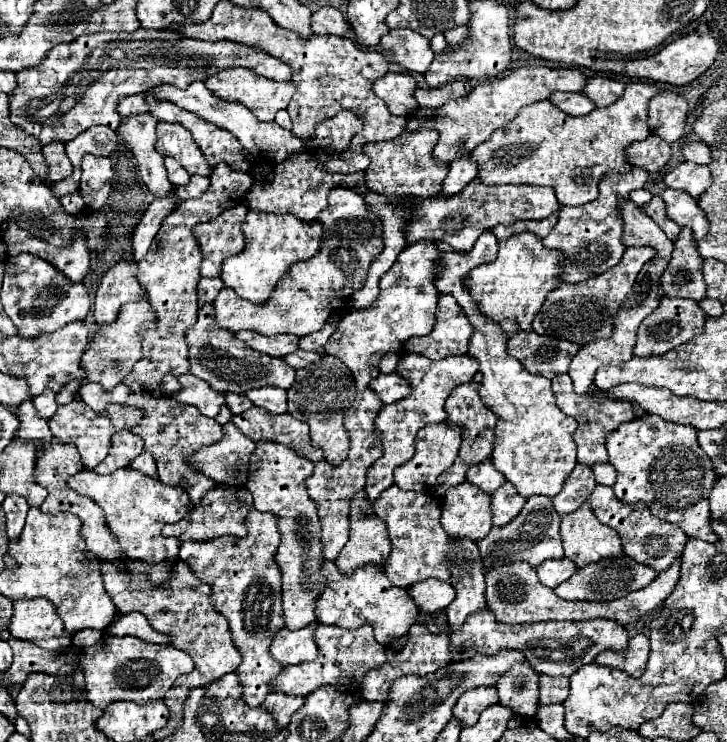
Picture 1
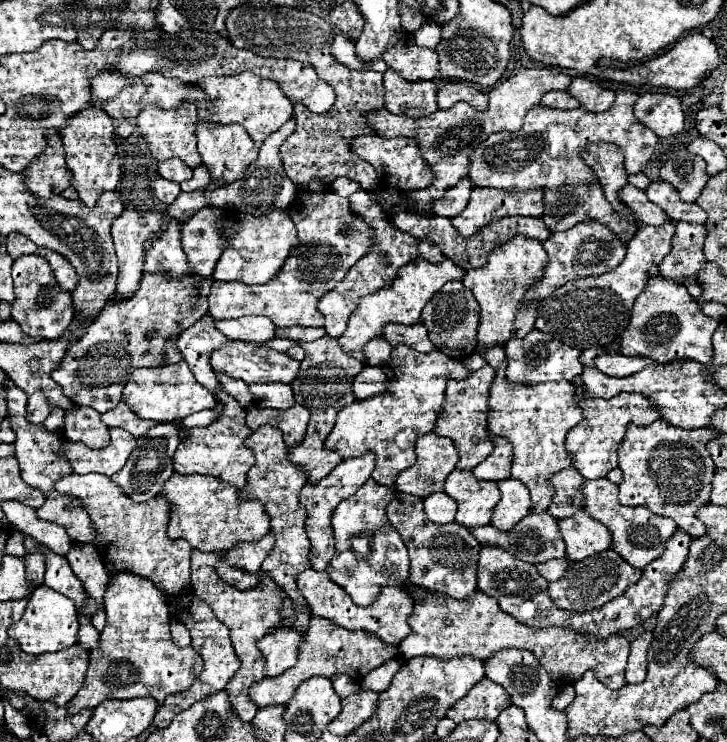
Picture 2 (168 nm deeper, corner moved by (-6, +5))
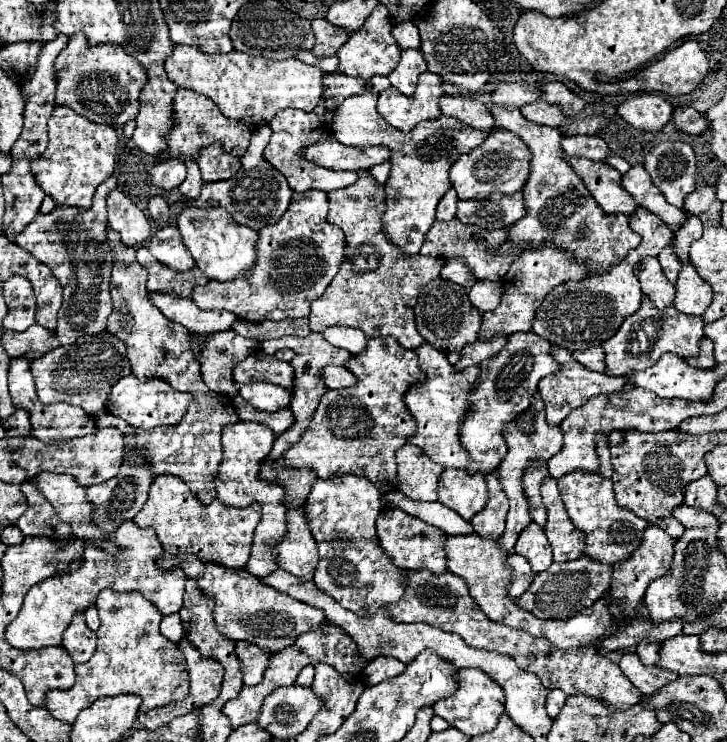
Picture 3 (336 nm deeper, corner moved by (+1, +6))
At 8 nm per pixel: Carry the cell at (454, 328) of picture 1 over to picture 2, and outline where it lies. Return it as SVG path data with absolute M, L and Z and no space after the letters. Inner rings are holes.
M448 281L424 307L424 315L420 317L422 323L428 329L430 341L436 345L438 351L444 351L444 355L452 359L466 359L476 351L476 331L480 323L480 307L468 291L462 281Z

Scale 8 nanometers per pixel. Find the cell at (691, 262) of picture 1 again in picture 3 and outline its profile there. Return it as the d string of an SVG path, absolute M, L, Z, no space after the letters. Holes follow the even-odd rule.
M689 216L689 222L685 222L685 226L681 226L673 240L671 240L671 246L673 246L673 252L677 254L677 258L685 264L689 262L689 246L693 240L701 238L703 234L703 226L701 226L701 220L697 216Z

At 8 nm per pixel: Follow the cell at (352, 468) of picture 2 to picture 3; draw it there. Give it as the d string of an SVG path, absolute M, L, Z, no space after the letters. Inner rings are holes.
M305 506L287 510L287 536L281 540L281 544L277 544L277 562L283 570L299 576L301 580L313 578L319 554L309 530Z

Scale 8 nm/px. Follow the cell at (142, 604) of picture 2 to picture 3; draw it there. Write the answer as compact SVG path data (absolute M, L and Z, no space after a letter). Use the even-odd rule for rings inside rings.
M105 588L97 596L97 610L101 626L97 630L97 650L89 662L75 666L75 686L69 690L51 690L45 708L53 718L73 724L77 714L91 706L97 698L137 694L141 696L141 712L165 706L175 700L185 700L189 694L189 676L185 660L175 642L159 632L163 614L137 592L117 592Z

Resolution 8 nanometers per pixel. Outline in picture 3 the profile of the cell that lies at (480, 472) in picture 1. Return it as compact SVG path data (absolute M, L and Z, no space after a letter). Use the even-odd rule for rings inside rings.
M517 332L511 334L505 348L497 352L489 362L481 364L481 374L477 378L477 386L473 388L469 402L473 410L465 416L461 426L461 442L471 454L471 464L467 468L469 474L491 474L497 468L497 462L505 458L505 438L501 438L501 426L513 418L513 414L521 414L529 406L529 394L537 390L541 378L555 374L561 370L561 364L551 354L551 344L545 338L539 338L535 332Z

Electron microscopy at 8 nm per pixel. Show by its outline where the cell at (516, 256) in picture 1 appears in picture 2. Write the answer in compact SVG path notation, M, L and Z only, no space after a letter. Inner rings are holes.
M514 237L504 247L498 247L490 253L486 267L468 269L464 277L464 285L474 293L480 303L480 327L478 327L478 351L494 345L504 345L508 339L522 339L534 329L536 307L538 303L522 305L524 293L528 285L542 277L546 267L546 251L544 247L526 237Z

